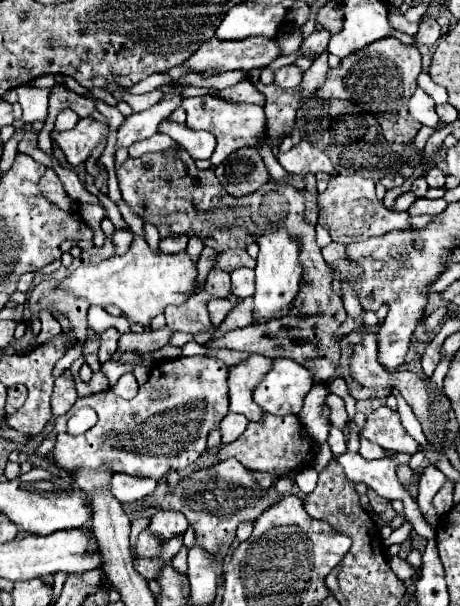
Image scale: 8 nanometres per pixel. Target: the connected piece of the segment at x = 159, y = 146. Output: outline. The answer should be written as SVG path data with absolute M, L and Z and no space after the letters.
M154 134L152 138L148 138L144 142L132 144L128 150L130 150L130 156L136 158L136 156L142 156L146 152L164 152L168 146L180 146L180 144L166 134Z

